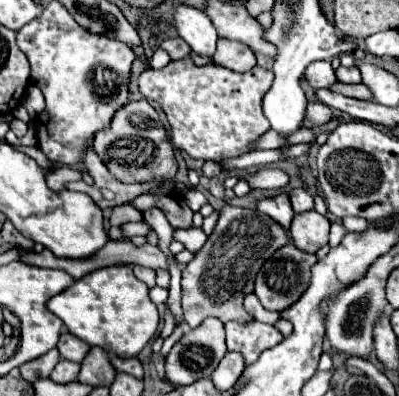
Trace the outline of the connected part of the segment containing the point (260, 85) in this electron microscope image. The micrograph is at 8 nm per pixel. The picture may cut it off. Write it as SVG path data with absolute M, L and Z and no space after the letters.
M185 56L181 60L171 60L165 68L153 70L147 68L139 76L139 90L147 100L155 100L163 112L167 114L167 120L171 124L173 132L173 144L181 150L185 150L191 158L201 158L201 160L223 160L223 158L233 158L233 156L243 156L253 150L253 144L267 132L271 130L271 124L267 118L263 118L261 110L261 100L265 92L273 84L273 72L265 68L251 68L245 74L227 70L223 66L217 66L213 62L205 66L195 66L191 56Z

